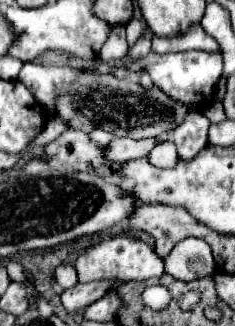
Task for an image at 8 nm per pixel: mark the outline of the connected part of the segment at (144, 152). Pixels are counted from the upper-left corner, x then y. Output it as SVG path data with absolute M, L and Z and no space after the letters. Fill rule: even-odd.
M168 133L163 138L149 138L135 140L132 138L116 138L110 142L108 146L108 158L112 162L128 162L128 160L136 160L136 158L144 158L150 154L150 150L157 143L167 140Z

